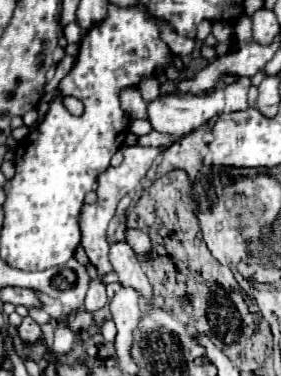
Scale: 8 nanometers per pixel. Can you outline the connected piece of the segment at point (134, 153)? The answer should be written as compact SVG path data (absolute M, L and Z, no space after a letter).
M123 146L123 162L121 166L113 168L109 166L105 172L99 174L97 178L97 202L85 204L81 210L79 226L81 226L81 246L85 250L91 264L96 266L99 275L103 276L113 270L109 262L109 240L107 240L107 226L115 214L115 208L119 200L135 190L135 186L145 178L147 170L151 168L153 160L159 156L157 148L143 148L143 146Z

